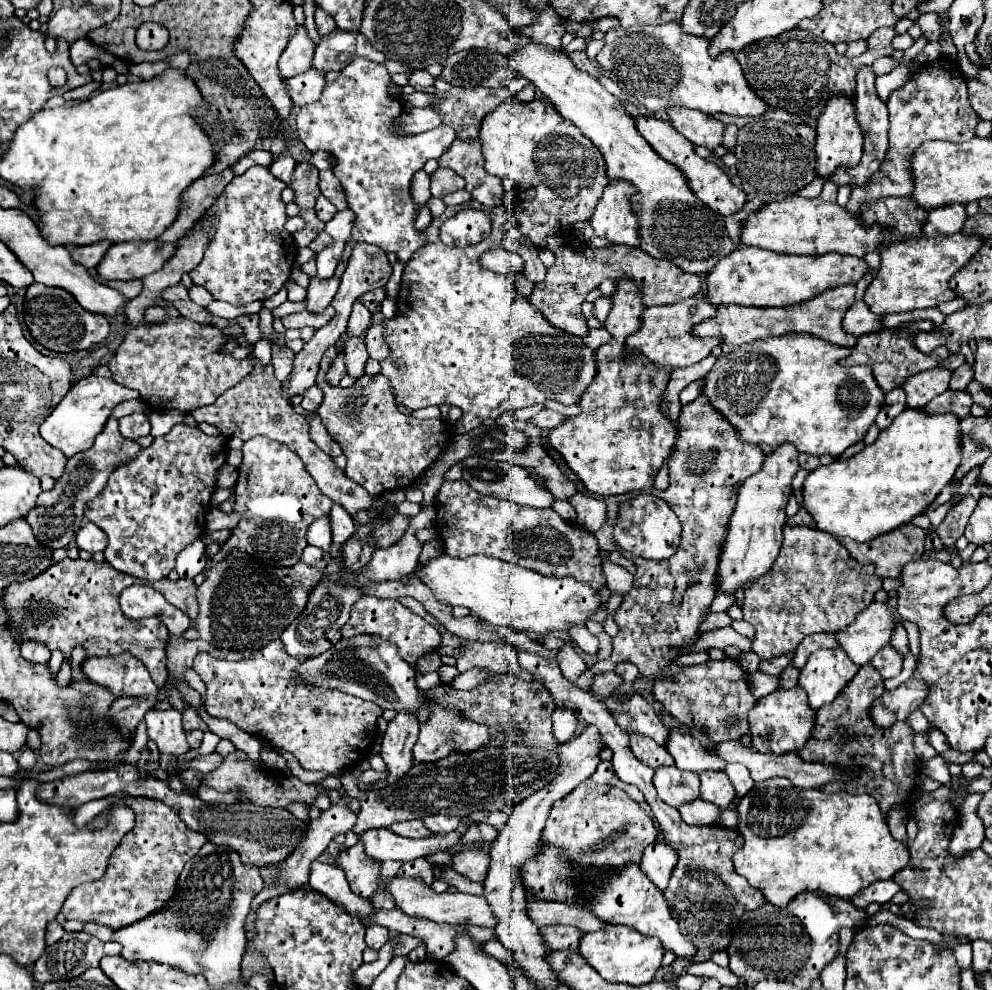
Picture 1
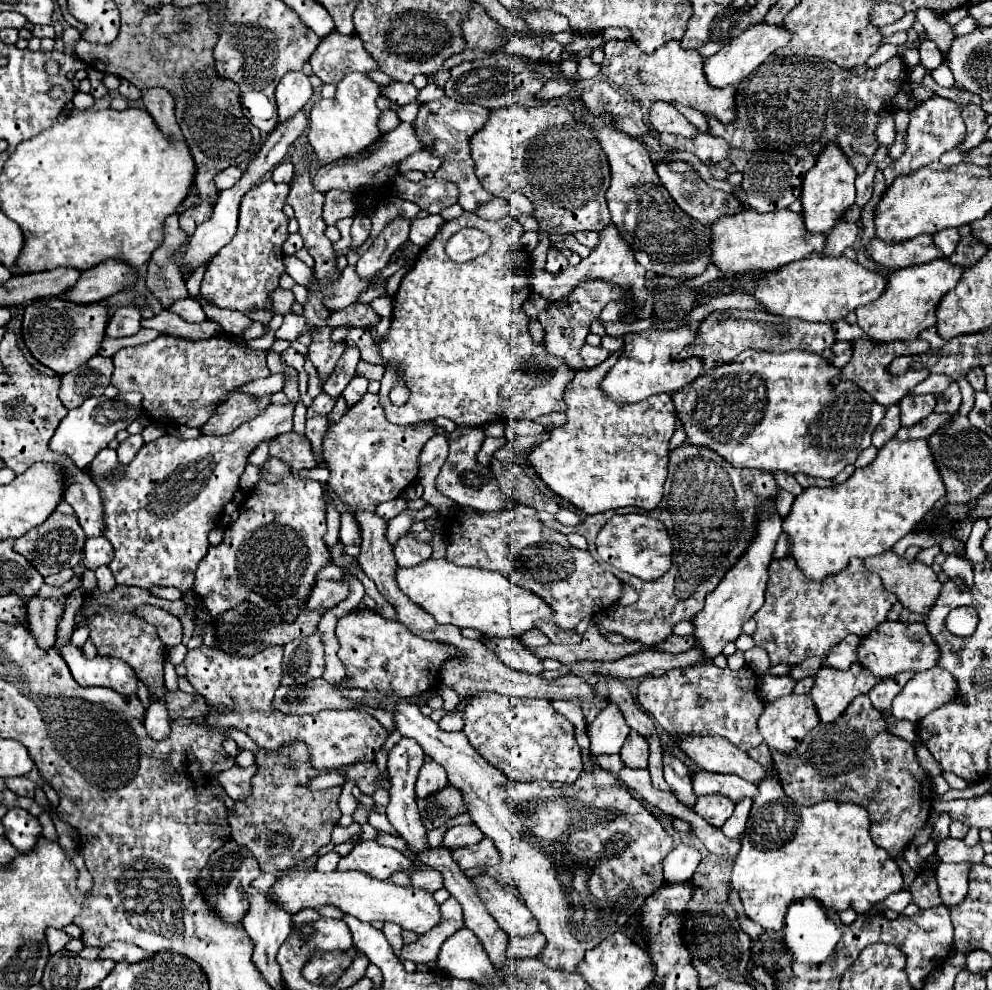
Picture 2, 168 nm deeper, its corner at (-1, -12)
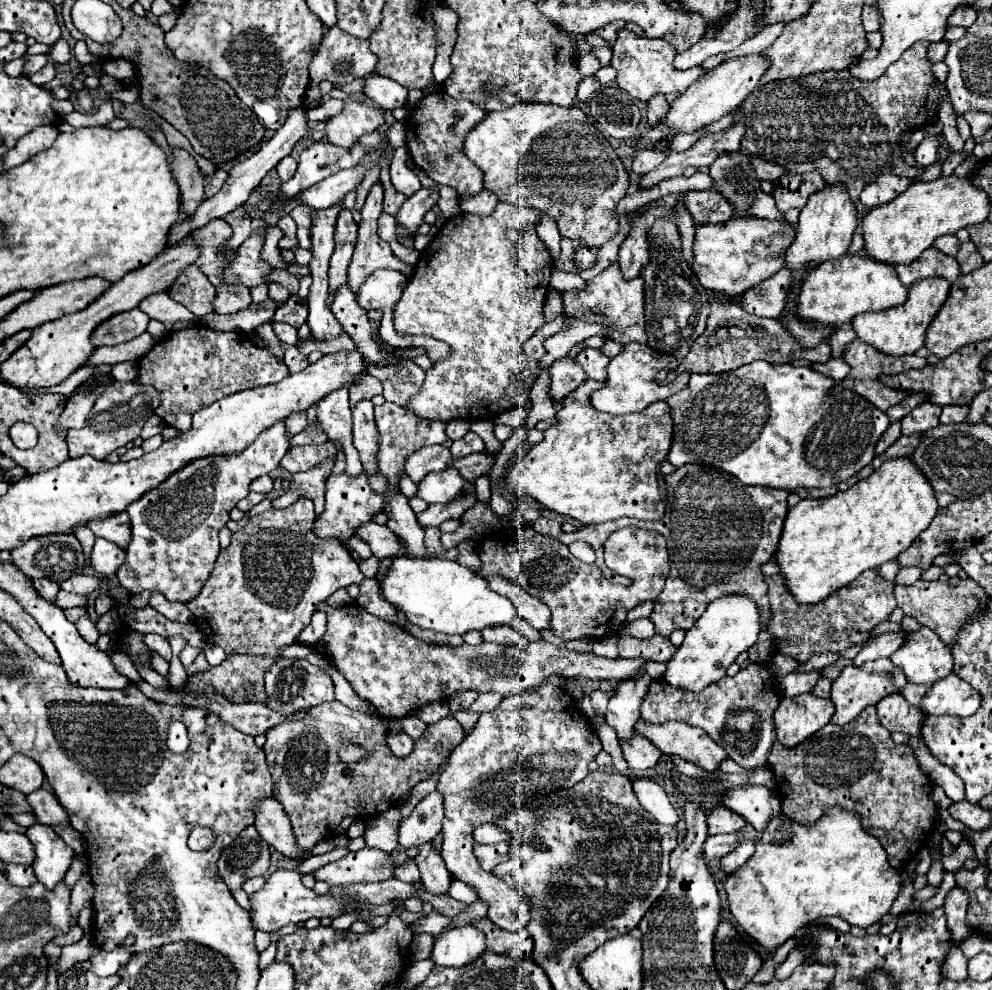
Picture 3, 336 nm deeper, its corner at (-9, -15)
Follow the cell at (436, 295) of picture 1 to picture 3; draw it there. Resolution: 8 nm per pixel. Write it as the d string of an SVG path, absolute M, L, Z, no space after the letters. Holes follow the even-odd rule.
M498 202L496 210L488 216L464 214L448 218L440 232L432 238L430 246L420 254L420 260L410 276L408 288L396 302L394 328L400 334L426 334L452 346L450 358L436 362L432 370L426 372L422 390L406 404L420 418L430 420L492 420L498 412L520 406L530 412L530 386L536 378L538 362L524 354L526 340L542 328L544 320L544 298L548 294L548 280L554 270L554 260L536 234L536 222L540 220L540 210L520 208L514 204ZM514 228L520 232L518 242L506 238L506 232Z

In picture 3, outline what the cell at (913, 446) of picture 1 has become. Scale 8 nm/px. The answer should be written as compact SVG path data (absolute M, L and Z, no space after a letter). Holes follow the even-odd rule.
M908 458L888 460L866 480L856 482L846 492L838 492L830 498L800 500L796 506L792 506L786 514L774 562L780 566L784 584L790 588L788 592L794 596L794 600L798 604L816 604L856 580L864 570L878 568L880 564L898 558L898 554L904 552L916 540L916 536L928 528L936 516L936 510L938 502L934 498L934 490L916 464L912 464Z

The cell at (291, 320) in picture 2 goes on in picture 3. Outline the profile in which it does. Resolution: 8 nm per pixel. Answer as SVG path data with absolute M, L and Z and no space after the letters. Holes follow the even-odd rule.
M274 322L274 334L284 342L284 344L296 344L298 340L298 334L296 334L296 328L290 326L290 324L282 324L282 322Z

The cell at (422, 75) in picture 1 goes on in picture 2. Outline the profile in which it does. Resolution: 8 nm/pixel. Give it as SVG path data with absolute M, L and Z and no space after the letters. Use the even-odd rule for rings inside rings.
M390 83L388 87L382 87L382 95L386 95L392 103L408 105L416 101L418 89L412 83Z

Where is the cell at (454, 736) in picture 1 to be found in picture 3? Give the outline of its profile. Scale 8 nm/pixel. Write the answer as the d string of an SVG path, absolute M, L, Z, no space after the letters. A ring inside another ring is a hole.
M432 792L424 800L418 802L418 806L412 810L408 818L400 824L400 846L404 848L418 848L422 844L432 842L440 830L442 830L442 818L444 818L444 800L440 792Z

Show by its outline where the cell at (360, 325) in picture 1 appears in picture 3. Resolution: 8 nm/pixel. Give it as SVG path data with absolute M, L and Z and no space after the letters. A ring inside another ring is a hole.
M348 388L336 390L320 400L316 416L328 440L338 442L342 448L352 444L352 410L348 406Z

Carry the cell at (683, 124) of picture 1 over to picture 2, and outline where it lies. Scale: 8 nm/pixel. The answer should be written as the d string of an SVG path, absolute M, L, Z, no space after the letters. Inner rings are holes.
M654 103L650 107L648 121L658 133L672 133L686 139L698 135L698 129L670 103Z

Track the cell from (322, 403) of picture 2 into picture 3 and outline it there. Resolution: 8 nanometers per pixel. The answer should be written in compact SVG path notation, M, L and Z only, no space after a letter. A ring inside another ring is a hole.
M314 422L314 426L306 428L304 432L296 434L296 436L292 438L292 448L294 448L294 446L312 446L312 444L322 444L322 442L326 442L326 440L328 440L328 438L326 438L326 434L320 430L320 424Z

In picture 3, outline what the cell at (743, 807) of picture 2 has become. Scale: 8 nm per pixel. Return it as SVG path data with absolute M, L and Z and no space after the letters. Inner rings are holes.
M748 824L746 828L742 828L740 830L740 834L744 836L742 838L742 842L740 842L740 846L734 850L734 852L730 852L728 856L724 856L722 860L720 860L720 870L724 872L724 874L730 874L730 872L734 872L736 868L740 868L750 856L752 856L752 852L754 852L754 828Z

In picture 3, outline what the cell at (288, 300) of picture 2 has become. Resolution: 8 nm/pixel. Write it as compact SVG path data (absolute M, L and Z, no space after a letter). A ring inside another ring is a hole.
M268 284L268 296L274 300L274 302L278 302L278 304L284 304L286 300L288 300L288 296L290 296L290 292L284 288L284 286L280 286L280 284Z

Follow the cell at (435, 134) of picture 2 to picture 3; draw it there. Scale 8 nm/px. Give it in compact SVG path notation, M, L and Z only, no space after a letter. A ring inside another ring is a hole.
M432 92L428 96L424 96L416 108L406 116L404 126L406 126L406 148L414 160L414 164L424 170L428 174L428 178L432 178L438 184L444 186L452 186L458 190L460 196L470 196L470 194L478 194L484 186L484 174L482 170L472 164L464 150L464 138L466 134L486 116L486 112L468 102L468 100L456 100L452 96L448 96L446 92Z

